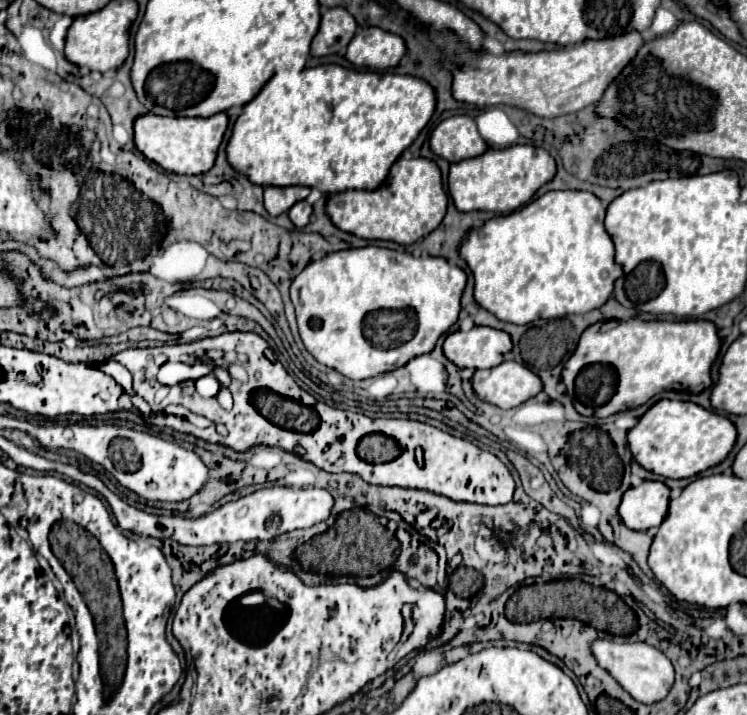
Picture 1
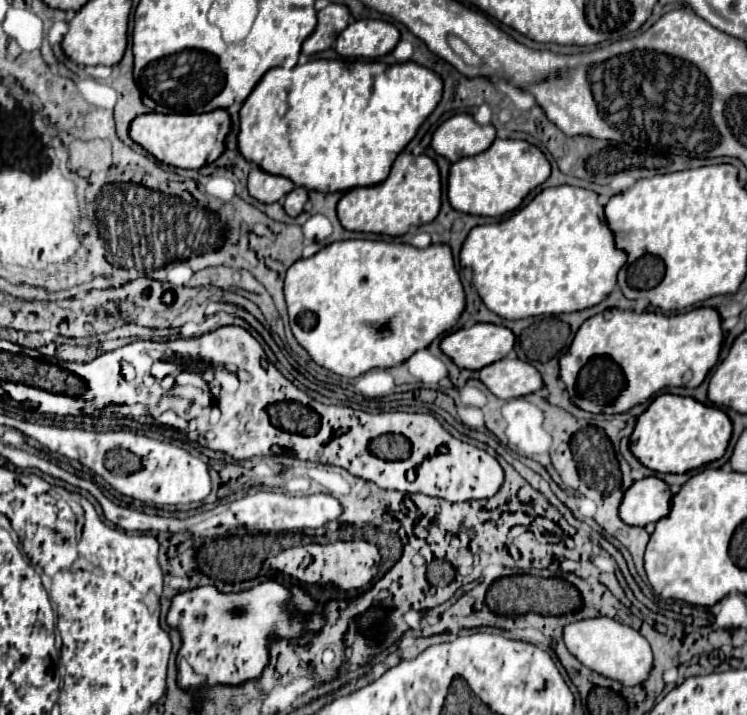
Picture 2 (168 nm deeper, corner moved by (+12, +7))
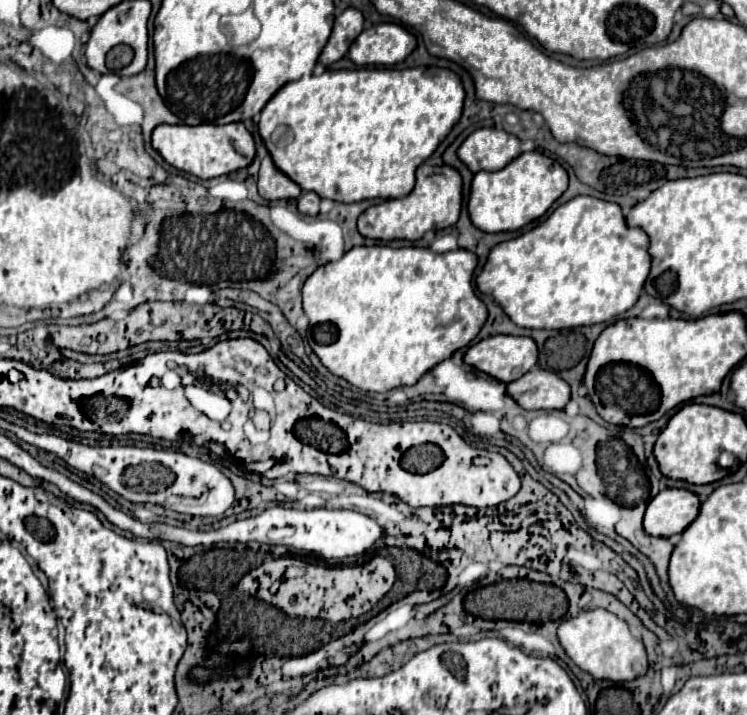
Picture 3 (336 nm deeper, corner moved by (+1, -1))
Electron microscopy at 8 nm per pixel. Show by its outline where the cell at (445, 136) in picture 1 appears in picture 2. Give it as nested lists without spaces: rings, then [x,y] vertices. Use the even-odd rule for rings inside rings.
[[[460,113],[444,121],[432,135],[432,149],[456,163],[458,159],[478,155],[496,139],[494,125],[480,125],[468,113]]]

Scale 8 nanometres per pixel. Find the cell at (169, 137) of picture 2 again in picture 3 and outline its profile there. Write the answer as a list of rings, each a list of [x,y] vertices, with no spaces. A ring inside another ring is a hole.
[[[243,123],[227,125],[159,125],[151,135],[153,149],[175,169],[191,173],[199,179],[221,177],[247,167],[255,157],[253,135]]]

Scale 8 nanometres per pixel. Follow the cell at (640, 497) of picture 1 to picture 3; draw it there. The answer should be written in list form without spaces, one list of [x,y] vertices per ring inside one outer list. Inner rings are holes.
[[[663,489],[645,511],[643,527],[649,535],[671,537],[681,533],[699,513],[699,499],[687,489]]]

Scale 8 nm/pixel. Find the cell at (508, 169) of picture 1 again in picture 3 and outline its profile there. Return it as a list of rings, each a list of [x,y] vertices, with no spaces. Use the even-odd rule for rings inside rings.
[[[531,151],[521,153],[499,171],[479,171],[473,175],[467,211],[475,227],[487,233],[517,231],[539,219],[557,197],[567,189],[565,169],[551,157]]]

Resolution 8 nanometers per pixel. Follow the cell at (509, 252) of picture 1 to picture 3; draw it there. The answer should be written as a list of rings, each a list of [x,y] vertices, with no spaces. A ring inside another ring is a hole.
[[[577,195],[571,201],[559,205],[531,231],[525,231],[515,239],[497,243],[489,251],[489,257],[481,273],[475,277],[475,283],[477,289],[485,295],[491,295],[509,315],[509,319],[519,327],[569,329],[605,323],[635,305],[651,267],[647,245],[647,235],[641,229],[627,227],[617,203]]]

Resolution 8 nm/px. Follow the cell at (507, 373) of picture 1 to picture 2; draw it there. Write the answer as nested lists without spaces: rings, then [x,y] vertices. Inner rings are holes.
[[[510,357],[480,369],[478,379],[504,401],[536,393],[544,387],[544,379],[536,367]]]

